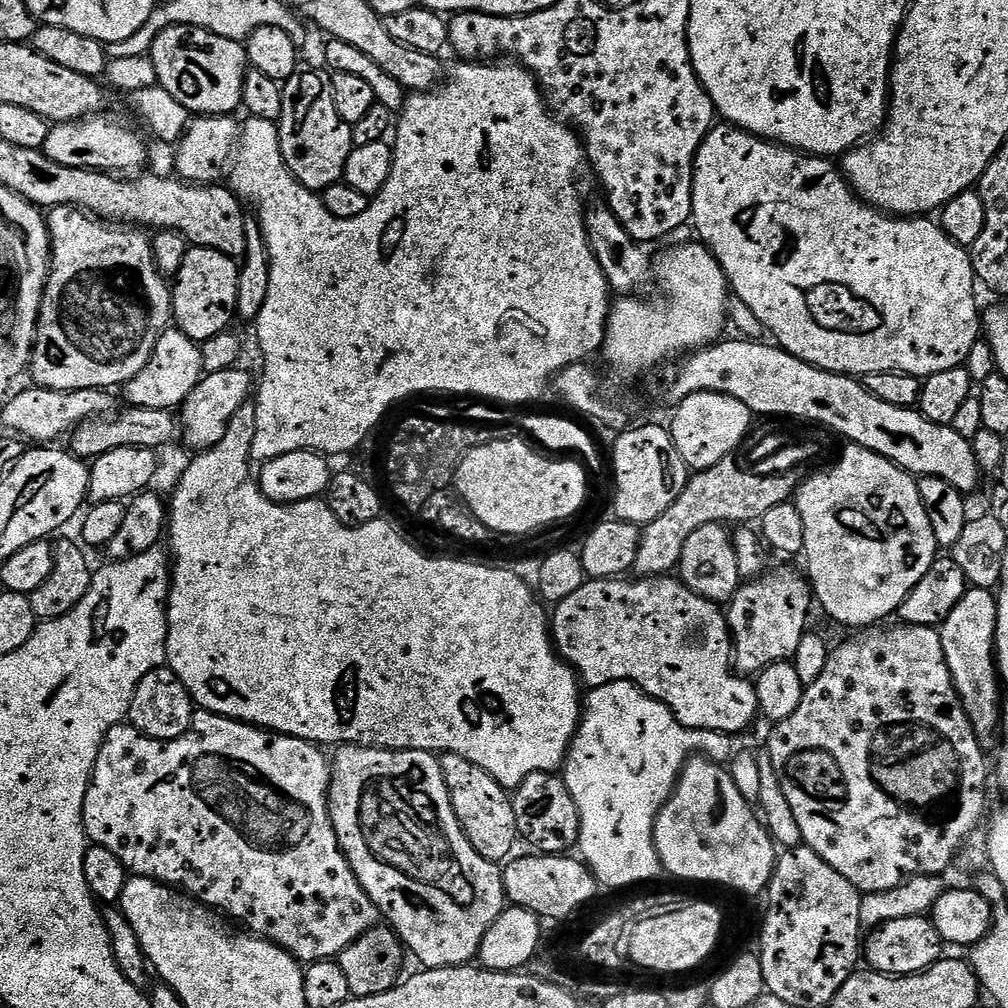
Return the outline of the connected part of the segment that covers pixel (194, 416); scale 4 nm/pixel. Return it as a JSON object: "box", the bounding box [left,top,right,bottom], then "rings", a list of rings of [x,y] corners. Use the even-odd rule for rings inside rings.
{"box":[178,366,254,450],"rings":[[[237,366],[221,372],[210,372],[205,375],[198,386],[186,398],[178,412],[178,424],[182,429],[182,440],[196,450],[210,450],[214,445],[220,444],[224,436],[229,435],[233,427],[234,414],[253,395],[254,376],[243,372],[243,367]]]}

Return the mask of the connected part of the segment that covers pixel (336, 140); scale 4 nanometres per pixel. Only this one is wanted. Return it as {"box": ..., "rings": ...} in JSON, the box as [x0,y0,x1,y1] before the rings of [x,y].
{"box":[278,67,353,194],"rings":[[[297,67],[296,72],[290,74],[288,80],[283,81],[282,114],[278,121],[284,165],[292,171],[292,176],[297,182],[317,194],[322,194],[330,186],[343,181],[346,158],[350,158],[353,150],[352,126],[344,121],[342,114],[338,114],[338,110],[334,106],[332,77],[323,67],[320,68]]]}

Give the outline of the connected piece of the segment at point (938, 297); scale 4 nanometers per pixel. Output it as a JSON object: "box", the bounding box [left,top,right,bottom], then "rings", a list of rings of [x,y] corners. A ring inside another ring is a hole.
{"box":[691,122,982,378],"rings":[[[727,122],[717,123],[709,132],[698,150],[692,171],[691,223],[696,224],[696,232],[700,235],[697,237],[722,266],[735,299],[746,302],[746,306],[754,310],[758,322],[767,331],[768,328],[772,331],[771,339],[785,352],[827,372],[838,372],[853,378],[863,378],[875,372],[904,373],[923,378],[961,367],[982,336],[982,308],[976,305],[978,281],[971,251],[947,236],[935,219],[889,216],[887,212],[867,204],[852,191],[843,171],[832,164],[835,163],[831,159],[809,156],[807,152],[798,152],[795,148],[786,148],[760,136],[751,136]]]}

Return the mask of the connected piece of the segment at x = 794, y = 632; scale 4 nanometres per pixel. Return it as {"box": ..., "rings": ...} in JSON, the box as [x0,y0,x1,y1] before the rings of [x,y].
{"box":[726,568,814,678],"rings":[[[784,568],[777,572],[772,570],[751,582],[741,583],[740,589],[732,596],[726,615],[728,628],[732,631],[734,668],[737,673],[752,678],[778,662],[791,661],[792,655],[798,650],[798,642],[802,642],[805,632],[809,631],[808,611],[814,608],[811,583],[801,573],[800,576],[796,572],[787,572]]]}

